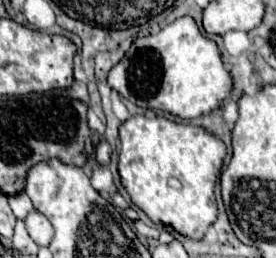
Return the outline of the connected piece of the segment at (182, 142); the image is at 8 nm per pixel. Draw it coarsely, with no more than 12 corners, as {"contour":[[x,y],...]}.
{"contour":[[160,115],[120,125],[118,173],[154,223],[202,239],[226,147]]}

